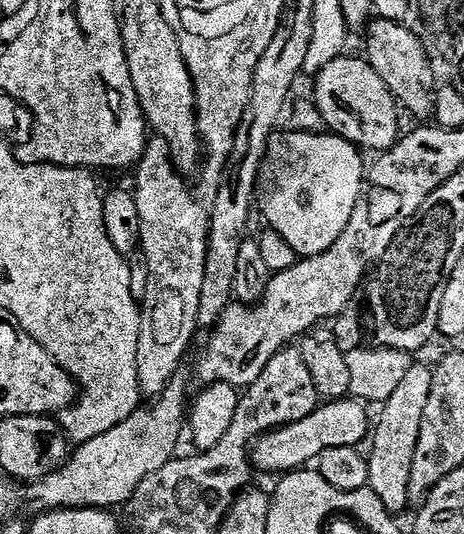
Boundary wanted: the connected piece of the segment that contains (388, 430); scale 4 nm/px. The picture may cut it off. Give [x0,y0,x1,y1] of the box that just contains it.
[367,363,432,515]

